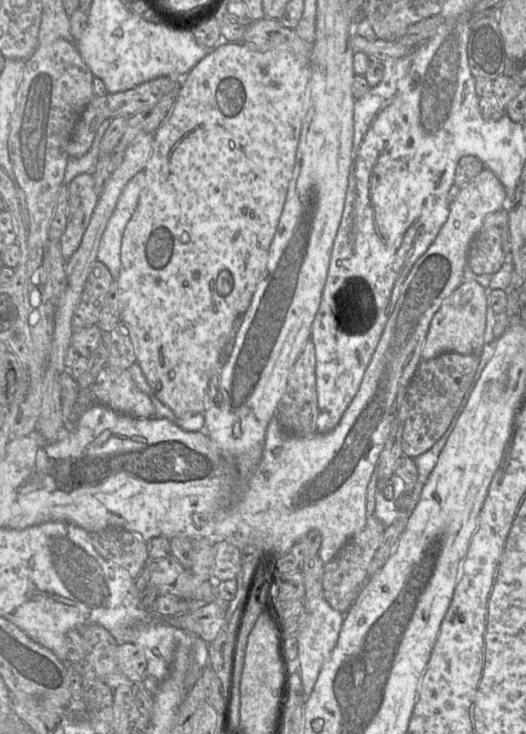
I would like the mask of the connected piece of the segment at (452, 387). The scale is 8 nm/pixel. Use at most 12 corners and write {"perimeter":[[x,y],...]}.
{"perimeter":[[478,354],[422,360],[406,389],[404,456],[445,433]]}

